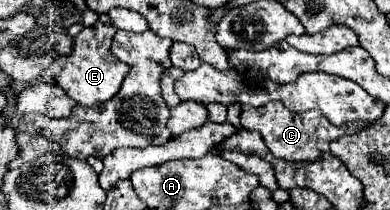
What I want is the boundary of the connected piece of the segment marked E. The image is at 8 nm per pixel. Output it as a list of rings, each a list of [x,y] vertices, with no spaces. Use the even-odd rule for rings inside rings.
[[[97,23],[93,27],[85,27],[75,37],[73,53],[57,57],[55,63],[45,69],[43,77],[45,79],[53,79],[59,87],[65,89],[65,93],[73,101],[77,101],[79,105],[85,105],[85,107],[91,107],[91,105],[105,103],[105,101],[113,99],[119,93],[125,75],[129,73],[129,65],[119,61],[111,53],[111,41],[113,41],[115,31],[117,29],[113,25],[105,25],[105,23]]]

